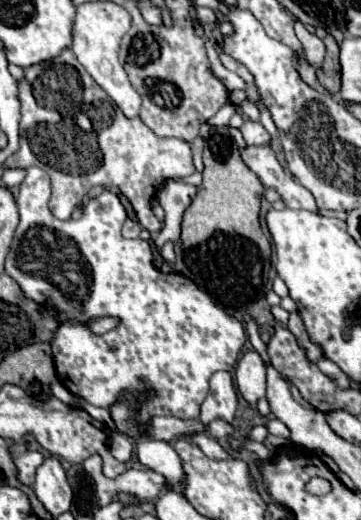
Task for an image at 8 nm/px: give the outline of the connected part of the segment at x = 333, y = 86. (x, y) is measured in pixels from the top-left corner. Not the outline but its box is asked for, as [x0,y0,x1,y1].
[318,35,340,93]

